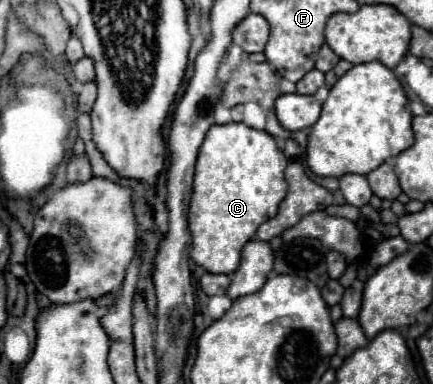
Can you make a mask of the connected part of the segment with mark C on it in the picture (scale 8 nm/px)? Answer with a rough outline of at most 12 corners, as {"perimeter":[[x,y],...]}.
{"perimeter":[[213,125],[189,203],[189,257],[231,275],[287,193],[267,131]]}

